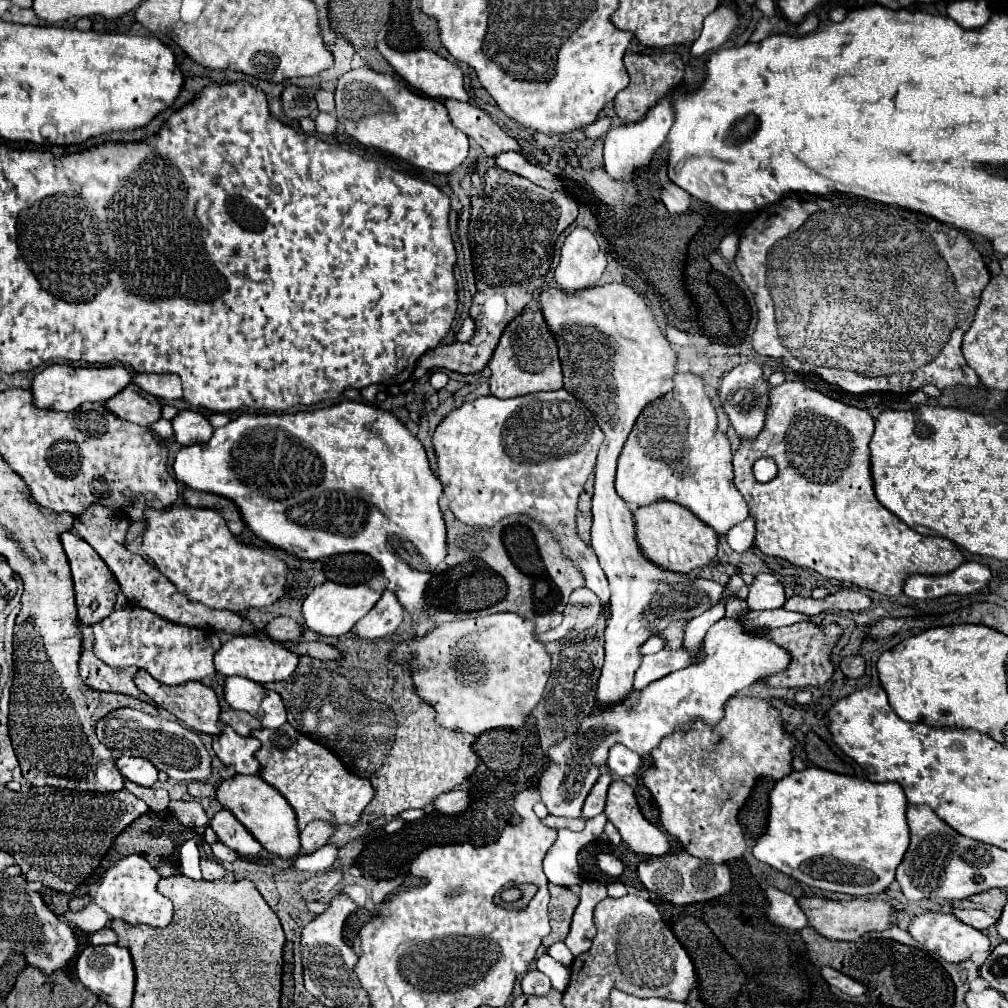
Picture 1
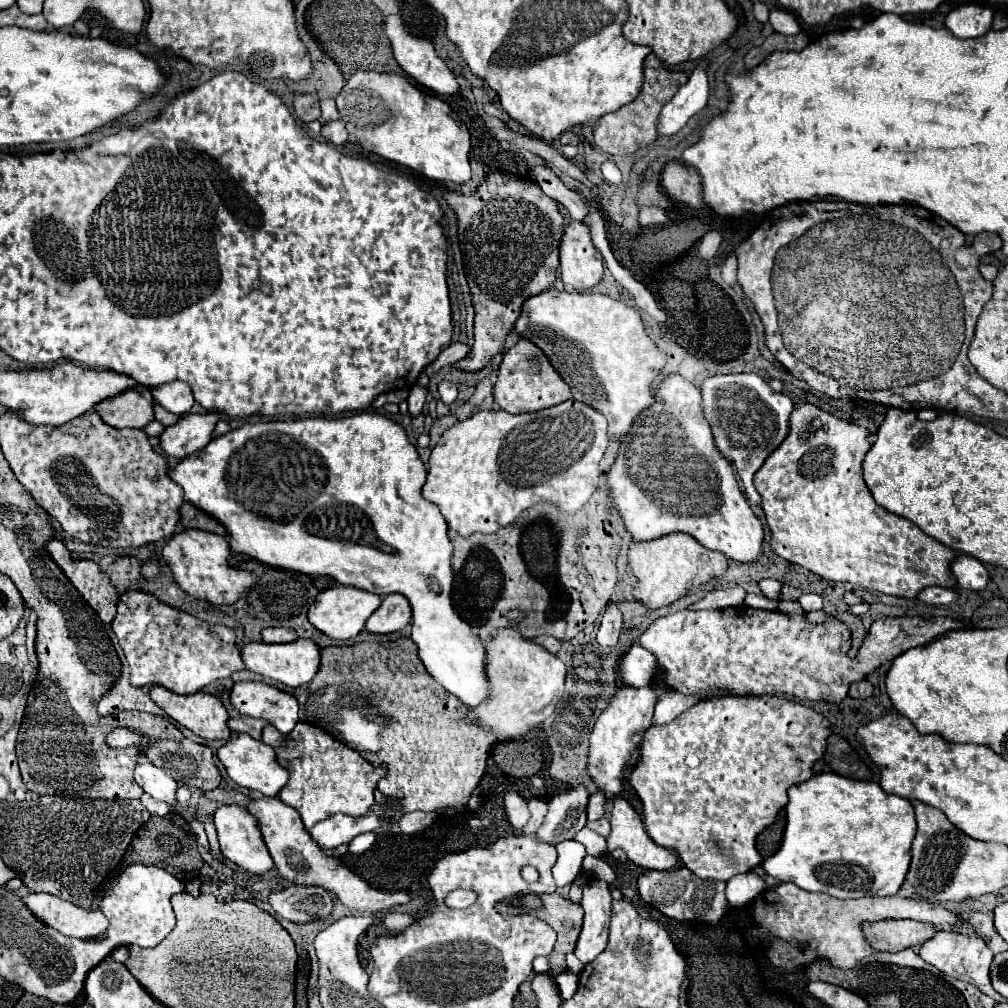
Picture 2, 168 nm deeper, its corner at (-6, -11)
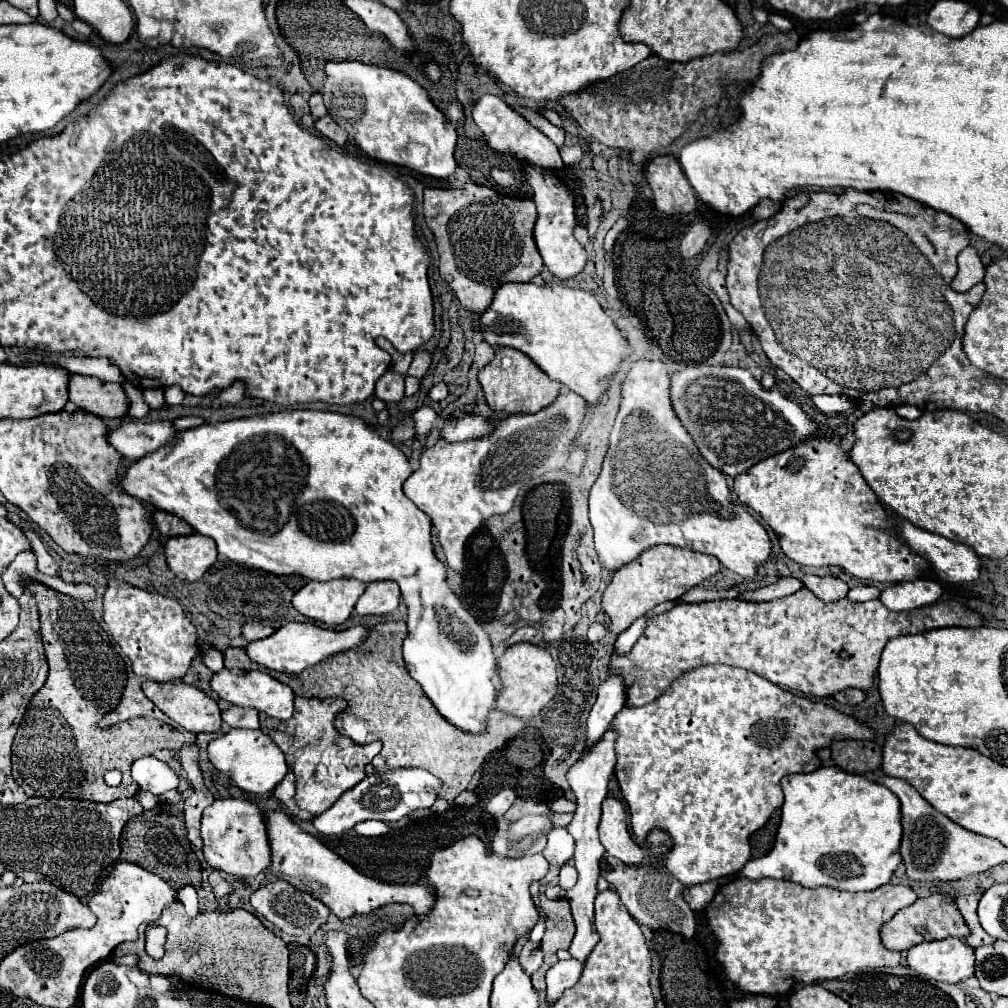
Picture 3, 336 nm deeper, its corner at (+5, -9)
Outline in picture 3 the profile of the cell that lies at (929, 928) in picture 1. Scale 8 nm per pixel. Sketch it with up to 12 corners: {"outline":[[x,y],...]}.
{"outline":[[963,939],[929,941],[907,951],[927,981],[959,983],[975,955]]}

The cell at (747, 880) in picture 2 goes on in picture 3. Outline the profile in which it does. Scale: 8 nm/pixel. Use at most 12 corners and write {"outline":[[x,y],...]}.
{"outline":[[835,765],[781,781],[775,847],[739,879],[871,891],[901,803]]}

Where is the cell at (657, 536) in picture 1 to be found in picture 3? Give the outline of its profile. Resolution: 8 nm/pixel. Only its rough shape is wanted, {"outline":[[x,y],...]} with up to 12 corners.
{"outline":[[647,549],[603,593],[609,631],[719,571],[705,553]]}

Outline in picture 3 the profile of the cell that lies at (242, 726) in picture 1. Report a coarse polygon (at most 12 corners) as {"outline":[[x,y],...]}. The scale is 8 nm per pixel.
{"outline":[[229,707],[221,719],[229,727],[259,729],[253,707]]}

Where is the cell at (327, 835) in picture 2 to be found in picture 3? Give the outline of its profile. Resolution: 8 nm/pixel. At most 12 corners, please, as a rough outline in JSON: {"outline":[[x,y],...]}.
{"outline":[[423,767],[365,775],[327,813],[321,835],[431,809],[443,781]]}

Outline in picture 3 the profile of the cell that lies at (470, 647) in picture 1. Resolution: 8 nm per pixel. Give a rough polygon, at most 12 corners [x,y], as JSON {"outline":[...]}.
{"outline":[[517,643],[497,659],[497,709],[535,717],[557,693],[551,653]]}

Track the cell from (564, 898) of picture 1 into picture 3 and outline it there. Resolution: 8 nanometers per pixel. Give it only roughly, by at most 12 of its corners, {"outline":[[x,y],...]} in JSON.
{"outline":[[567,899],[549,901],[541,949],[543,965],[533,973],[533,987],[545,989],[545,973],[557,963],[557,951],[569,949],[575,923]]}

